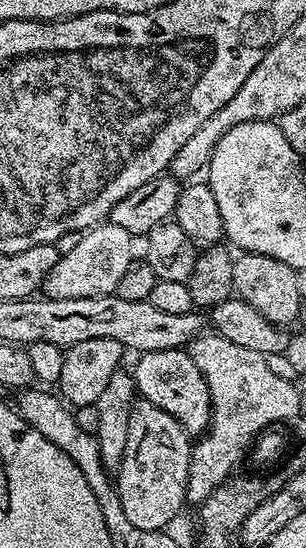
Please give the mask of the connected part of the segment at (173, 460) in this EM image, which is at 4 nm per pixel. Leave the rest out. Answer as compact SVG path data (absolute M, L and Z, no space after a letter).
M144 399L135 400L132 411L128 415L128 443L124 443L122 462L116 470L116 488L118 498L124 507L124 515L136 527L144 531L162 531L166 524L187 504L186 484L190 474L190 455L192 437L184 431L184 427L168 411L160 411L156 403L148 403Z

